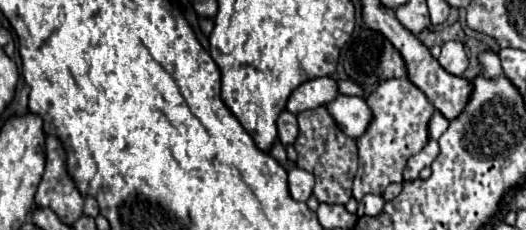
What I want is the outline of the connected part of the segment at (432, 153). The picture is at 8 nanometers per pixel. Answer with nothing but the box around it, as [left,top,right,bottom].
[403,140,439,182]

